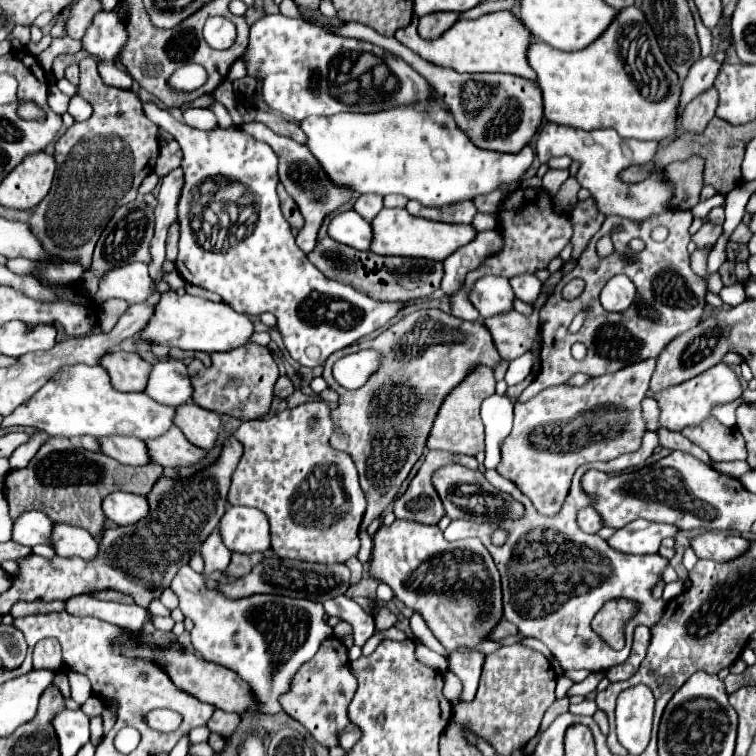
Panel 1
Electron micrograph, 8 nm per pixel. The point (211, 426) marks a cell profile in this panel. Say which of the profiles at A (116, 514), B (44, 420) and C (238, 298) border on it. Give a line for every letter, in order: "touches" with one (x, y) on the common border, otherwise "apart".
A: apart
B: touches (174, 415)
C: apart

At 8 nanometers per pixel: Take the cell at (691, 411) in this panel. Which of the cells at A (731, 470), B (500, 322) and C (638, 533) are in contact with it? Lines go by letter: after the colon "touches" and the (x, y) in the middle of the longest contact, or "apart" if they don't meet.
A: apart
B: apart
C: apart

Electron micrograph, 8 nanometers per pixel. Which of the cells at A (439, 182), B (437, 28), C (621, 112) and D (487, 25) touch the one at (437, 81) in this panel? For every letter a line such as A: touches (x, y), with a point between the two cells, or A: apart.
A: touches (469, 137)
B: apart
C: touches (541, 99)
D: touches (455, 69)

